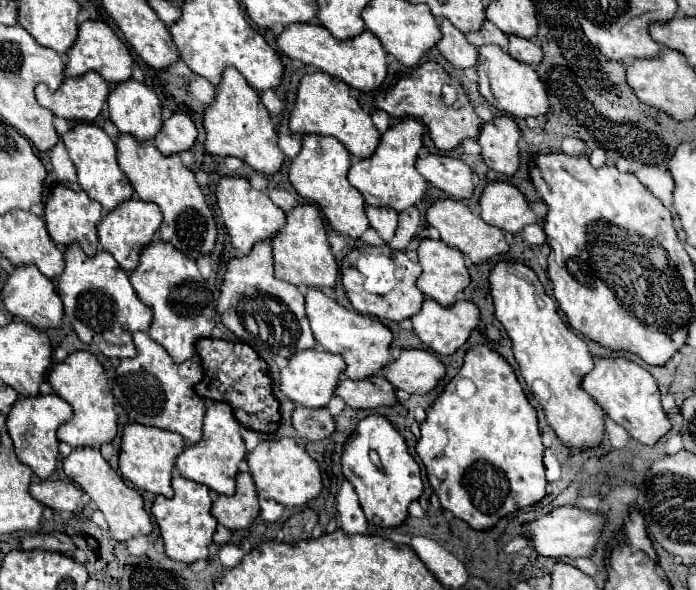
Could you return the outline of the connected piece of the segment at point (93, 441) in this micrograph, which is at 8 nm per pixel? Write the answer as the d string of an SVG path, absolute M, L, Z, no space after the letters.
M74 351L64 361L56 363L50 373L48 381L56 395L60 395L64 401L68 401L74 409L74 415L70 421L62 423L58 427L58 439L72 445L72 447L100 447L102 443L110 443L116 433L116 413L114 413L114 397L108 387L104 369L100 361L88 353L88 351Z

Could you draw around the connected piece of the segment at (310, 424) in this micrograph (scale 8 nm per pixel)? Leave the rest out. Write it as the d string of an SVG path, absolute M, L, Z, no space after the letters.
M296 407L292 411L292 425L298 431L298 435L306 441L320 441L334 431L334 419L328 407L322 409Z

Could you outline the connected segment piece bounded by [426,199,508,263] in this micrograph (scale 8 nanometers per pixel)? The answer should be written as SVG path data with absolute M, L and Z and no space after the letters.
M438 199L426 207L426 221L438 229L440 239L446 241L450 247L458 247L462 253L466 253L474 263L488 261L494 255L506 253L508 243L502 235L502 231L494 225L484 223L476 213L472 213L462 201L454 199Z

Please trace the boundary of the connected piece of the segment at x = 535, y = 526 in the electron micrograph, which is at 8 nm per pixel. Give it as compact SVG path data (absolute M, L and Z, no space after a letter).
M566 505L566 507L552 509L550 513L538 517L534 521L522 523L522 529L524 529L524 535L532 541L538 555L556 557L556 559L560 559L560 557L574 559L574 557L590 557L592 555L594 545L596 545L596 541L600 537L602 525L604 525L602 515L582 511L582 509L576 509L572 505Z

